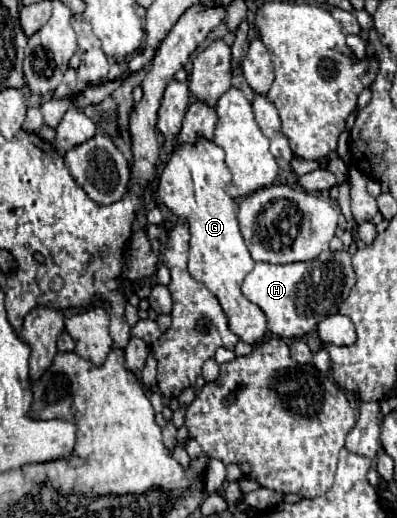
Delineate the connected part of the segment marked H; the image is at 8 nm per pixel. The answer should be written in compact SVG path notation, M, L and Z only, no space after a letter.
M342 249L336 253L324 251L320 257L304 263L256 263L244 279L242 293L266 313L268 329L276 337L296 339L314 331L316 325L332 313L338 313L340 303L348 297L354 283L356 275L352 271L350 255L346 249Z

